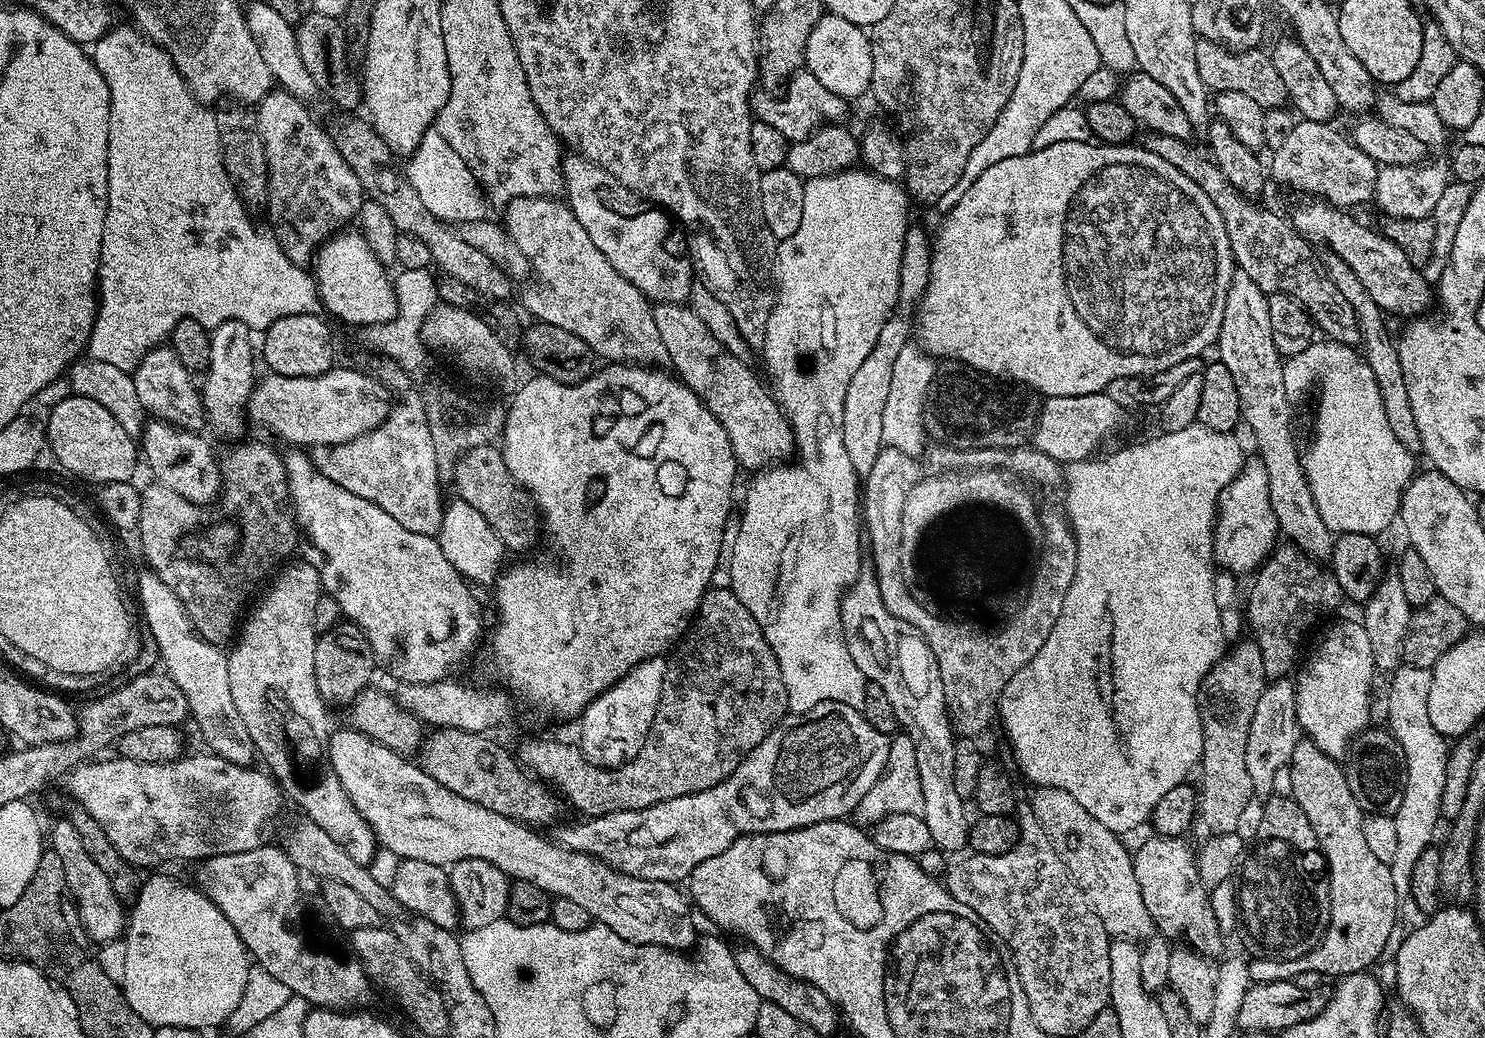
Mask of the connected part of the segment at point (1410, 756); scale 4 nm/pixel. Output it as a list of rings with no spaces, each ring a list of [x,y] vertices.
[[[1396,716],[1388,720],[1388,728],[1402,746],[1407,766],[1402,804],[1392,815],[1396,824],[1397,849],[1389,868],[1394,885],[1396,912],[1394,927],[1389,937],[1386,938],[1386,946],[1383,947],[1381,956],[1383,963],[1390,964],[1400,955],[1402,944],[1406,942],[1407,938],[1410,938],[1415,931],[1420,930],[1427,920],[1427,915],[1418,908],[1418,904],[1411,896],[1411,882],[1414,867],[1422,852],[1433,845],[1432,838],[1437,824],[1440,824],[1441,821],[1441,798],[1450,746],[1447,739],[1433,729],[1432,724],[1428,725],[1428,728],[1424,728],[1424,748],[1416,748],[1416,744],[1403,744],[1404,736],[1400,736],[1400,720],[1396,720]]]

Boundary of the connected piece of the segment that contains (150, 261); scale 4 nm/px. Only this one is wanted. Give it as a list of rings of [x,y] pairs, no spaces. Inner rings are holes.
[[[113,27],[101,40],[91,45],[90,55],[98,66],[102,78],[106,78],[106,86],[110,86],[110,130],[108,131],[108,201],[106,202],[105,222],[102,226],[102,246],[100,247],[100,269],[96,275],[98,281],[98,299],[96,302],[96,321],[88,339],[87,355],[98,362],[110,362],[118,366],[118,370],[132,372],[140,365],[140,360],[152,348],[161,347],[171,337],[174,326],[182,318],[194,318],[194,322],[202,322],[209,330],[218,327],[227,320],[237,320],[253,333],[263,333],[278,318],[286,318],[290,314],[319,313],[322,305],[320,295],[316,293],[316,282],[311,275],[304,276],[305,269],[301,265],[290,262],[286,254],[278,246],[276,237],[271,231],[256,228],[251,220],[249,209],[236,192],[236,187],[224,169],[222,150],[218,138],[218,122],[216,112],[211,107],[200,103],[196,95],[186,86],[186,82],[178,74],[172,59],[152,43],[135,27]]]

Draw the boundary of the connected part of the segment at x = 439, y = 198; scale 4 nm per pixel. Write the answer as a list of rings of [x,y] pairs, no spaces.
[[[429,130],[422,142],[418,142],[411,156],[407,157],[406,164],[406,177],[434,218],[459,226],[483,220],[489,215],[490,204],[484,189],[476,181],[474,174],[470,174],[470,166],[466,166],[462,158],[458,158],[458,153],[450,147],[446,138],[442,138],[440,132]]]

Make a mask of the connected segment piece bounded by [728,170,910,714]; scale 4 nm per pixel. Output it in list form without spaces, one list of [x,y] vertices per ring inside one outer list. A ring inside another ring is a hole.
[[[849,170],[847,172],[835,172],[833,176],[819,176],[807,181],[804,186],[802,198],[802,223],[798,230],[790,238],[779,241],[776,250],[775,271],[778,273],[778,291],[776,305],[770,314],[770,322],[766,322],[764,331],[764,347],[762,355],[768,363],[768,370],[776,379],[774,395],[776,403],[784,409],[788,423],[792,425],[792,433],[796,438],[795,451],[800,452],[800,461],[797,464],[781,462],[771,468],[766,468],[755,473],[756,476],[748,484],[748,493],[744,496],[744,509],[738,512],[740,525],[738,526],[738,538],[734,538],[734,554],[728,557],[730,562],[730,582],[732,593],[754,614],[754,622],[762,630],[766,642],[774,650],[774,658],[778,658],[778,666],[782,670],[782,682],[786,686],[786,698],[788,708],[793,713],[805,712],[807,708],[818,706],[818,702],[833,700],[853,706],[864,703],[864,685],[866,683],[862,670],[854,666],[854,658],[850,658],[850,650],[844,641],[842,630],[842,614],[840,613],[840,600],[848,585],[853,584],[860,577],[862,565],[860,565],[860,542],[862,546],[862,477],[854,470],[850,462],[850,454],[846,454],[846,446],[842,446],[842,406],[846,402],[846,386],[850,386],[850,378],[854,378],[858,366],[866,362],[870,350],[878,342],[878,336],[882,334],[882,326],[886,318],[891,316],[898,298],[900,289],[900,271],[902,270],[902,244],[906,238],[906,230],[910,227],[908,220],[908,203],[910,197],[897,181],[885,180],[867,171]]]

